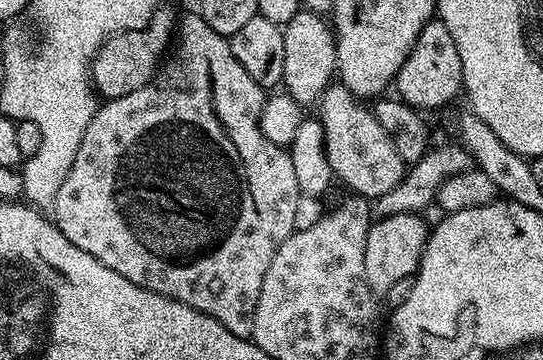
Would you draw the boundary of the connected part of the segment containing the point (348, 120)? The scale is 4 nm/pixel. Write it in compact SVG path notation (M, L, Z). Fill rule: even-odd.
M333 83L320 96L318 102L318 120L320 121L325 133L325 145L327 159L333 171L333 176L342 181L353 194L357 196L375 199L381 197L391 188L396 187L401 179L404 178L406 168L404 160L398 151L395 150L394 141L385 133L382 125L378 123L375 112L368 109L364 103L357 103L357 98L351 93L345 85Z

